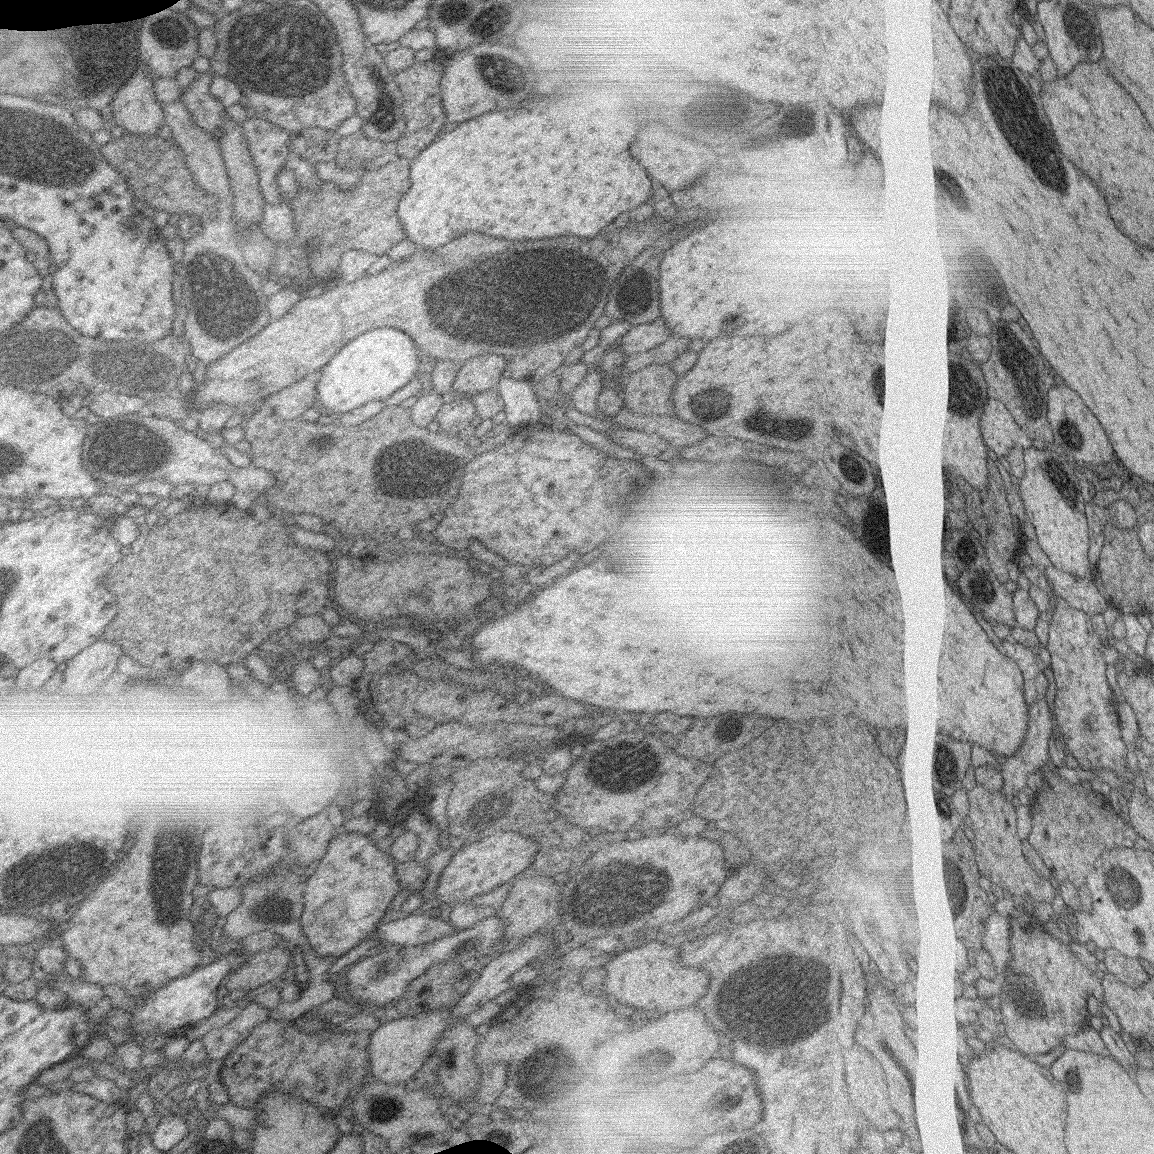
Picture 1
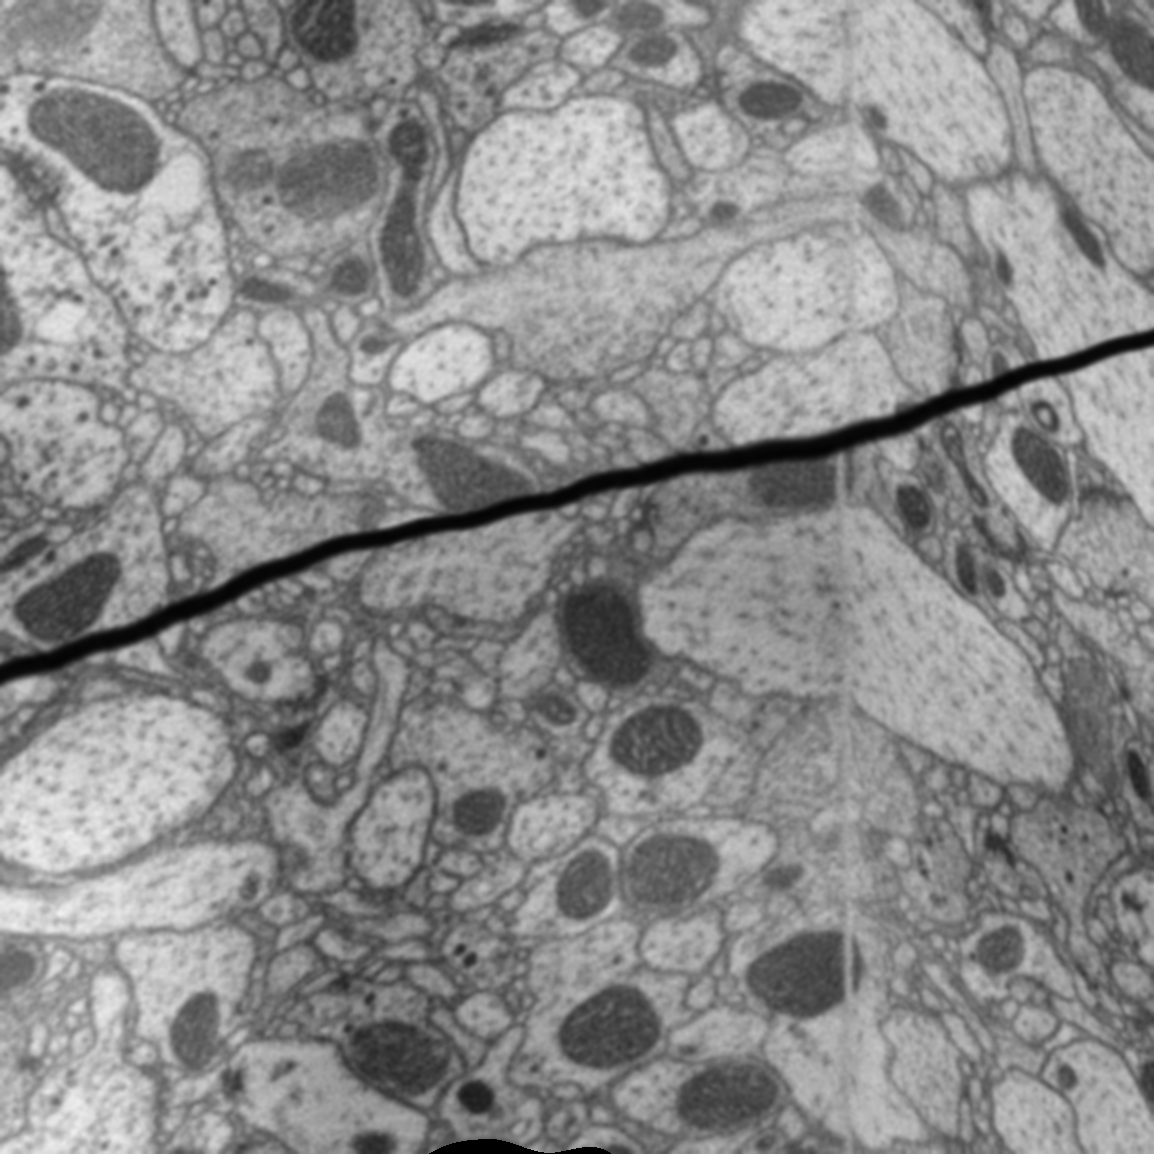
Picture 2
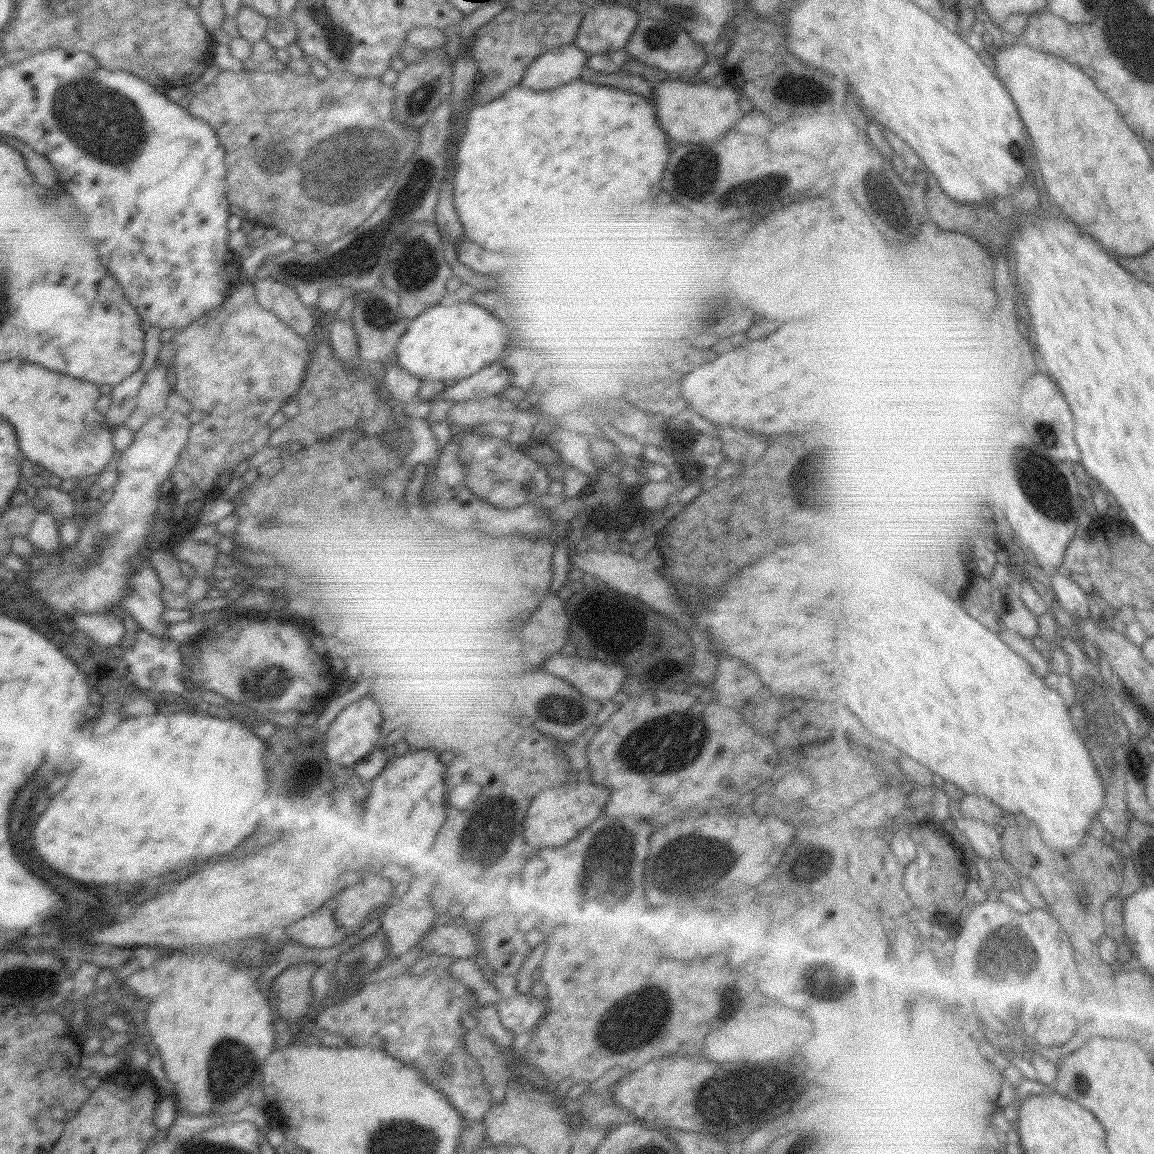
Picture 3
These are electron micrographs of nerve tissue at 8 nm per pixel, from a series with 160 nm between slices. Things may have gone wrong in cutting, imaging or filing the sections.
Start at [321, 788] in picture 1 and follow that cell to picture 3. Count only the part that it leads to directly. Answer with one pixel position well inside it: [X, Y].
[356, 730]

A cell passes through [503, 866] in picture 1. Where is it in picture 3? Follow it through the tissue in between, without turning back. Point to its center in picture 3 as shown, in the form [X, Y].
[557, 816]

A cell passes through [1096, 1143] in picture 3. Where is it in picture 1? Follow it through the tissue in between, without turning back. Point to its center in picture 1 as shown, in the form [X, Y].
[1023, 1104]

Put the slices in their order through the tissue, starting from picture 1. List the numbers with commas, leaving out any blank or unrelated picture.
1, 2, 3

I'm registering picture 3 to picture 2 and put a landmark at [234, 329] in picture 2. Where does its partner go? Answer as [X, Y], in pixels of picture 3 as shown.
[222, 317]

